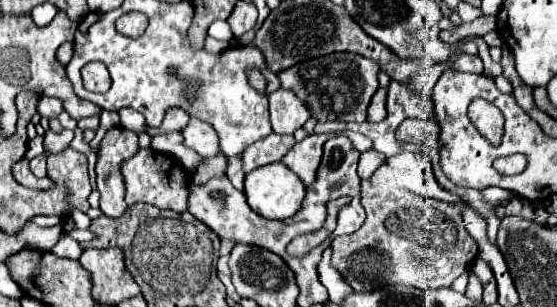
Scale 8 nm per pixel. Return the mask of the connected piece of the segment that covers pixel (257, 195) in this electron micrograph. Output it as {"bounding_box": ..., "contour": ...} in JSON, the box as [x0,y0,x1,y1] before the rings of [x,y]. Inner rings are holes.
{"bounding_box":[244,162,306,220],"contour":[[[282,162],[260,166],[260,168],[252,170],[250,174],[246,174],[246,180],[244,180],[244,194],[246,194],[248,206],[256,214],[260,214],[264,218],[272,218],[272,220],[290,218],[300,208],[300,204],[304,200],[304,192],[306,192],[306,186]]]}

